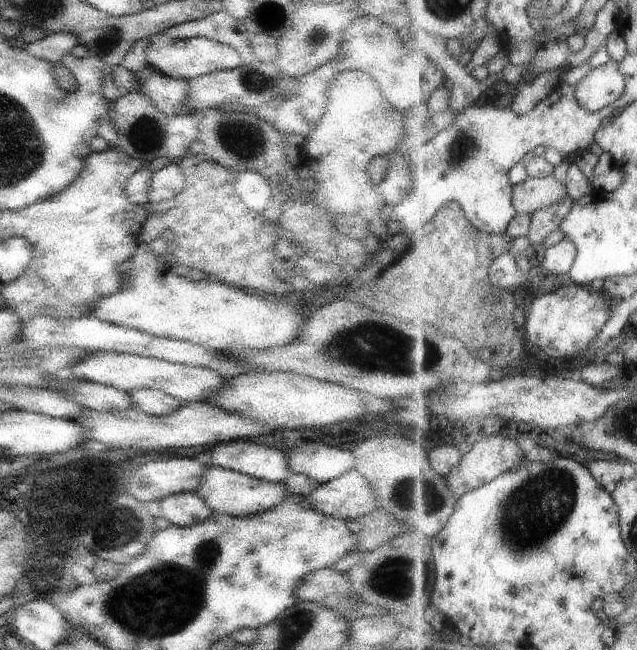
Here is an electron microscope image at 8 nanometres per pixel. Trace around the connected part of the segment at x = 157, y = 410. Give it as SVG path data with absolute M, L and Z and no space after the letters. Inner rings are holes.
M134 389L129 391L134 409L144 411L149 415L167 415L178 410L183 402L160 389Z

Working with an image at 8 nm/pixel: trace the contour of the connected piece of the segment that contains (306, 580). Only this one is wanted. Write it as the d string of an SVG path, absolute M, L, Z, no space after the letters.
M326 567L307 574L295 588L297 601L306 601L322 605L354 622L355 609L368 609L360 595L354 590L348 571L338 571L335 567Z

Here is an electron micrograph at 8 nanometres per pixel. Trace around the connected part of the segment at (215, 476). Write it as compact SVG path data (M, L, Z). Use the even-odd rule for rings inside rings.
M207 463L207 473L202 486L196 491L215 512L221 515L244 518L258 514L282 504L288 496L288 487L283 482L268 482L230 469L217 467Z

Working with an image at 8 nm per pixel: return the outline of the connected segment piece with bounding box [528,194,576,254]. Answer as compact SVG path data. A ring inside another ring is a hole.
M570 196L556 203L555 205L540 209L538 212L533 214L533 223L528 234L530 238L532 254L535 248L544 246L546 238L560 229L563 222L567 220L568 214L571 213L572 207L574 206L575 199Z

